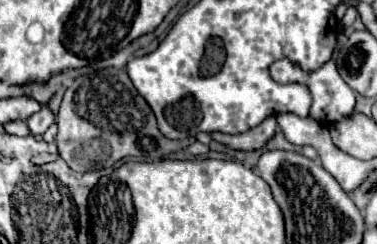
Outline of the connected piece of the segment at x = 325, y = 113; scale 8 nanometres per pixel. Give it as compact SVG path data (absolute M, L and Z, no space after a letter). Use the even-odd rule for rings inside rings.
M327 61L323 67L307 77L307 85L313 95L309 117L319 123L337 123L351 115L355 109L355 91L335 71L335 61Z

